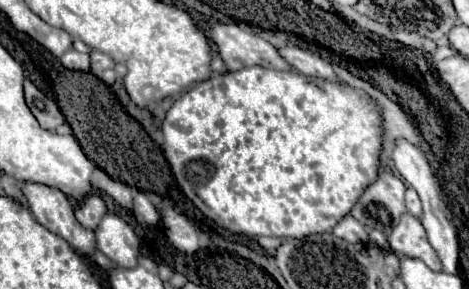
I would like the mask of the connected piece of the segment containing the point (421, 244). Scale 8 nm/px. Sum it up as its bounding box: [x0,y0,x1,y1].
[389,215,443,271]

